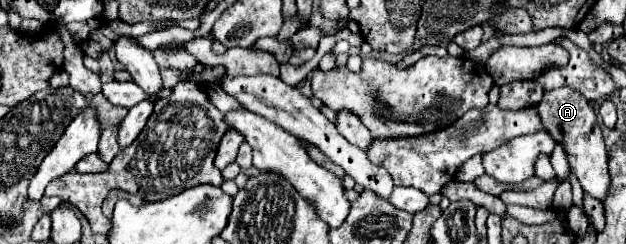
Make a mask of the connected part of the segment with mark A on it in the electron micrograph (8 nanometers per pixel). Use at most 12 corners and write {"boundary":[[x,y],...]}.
{"boundary":[[545,91],[543,129],[565,149],[583,191],[605,199],[607,149],[591,103]]}

